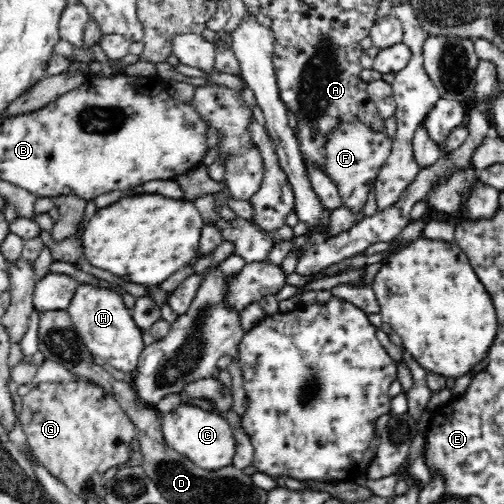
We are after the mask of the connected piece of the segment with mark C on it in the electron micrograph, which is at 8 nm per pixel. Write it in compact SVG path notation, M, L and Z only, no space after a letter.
M182 403L172 412L163 413L160 417L165 443L196 466L206 470L218 470L233 464L236 438L230 423L220 413Z

